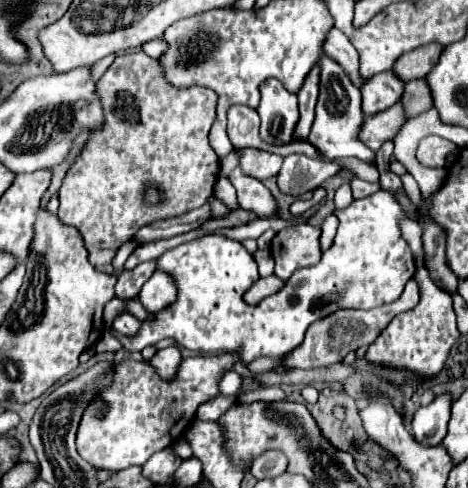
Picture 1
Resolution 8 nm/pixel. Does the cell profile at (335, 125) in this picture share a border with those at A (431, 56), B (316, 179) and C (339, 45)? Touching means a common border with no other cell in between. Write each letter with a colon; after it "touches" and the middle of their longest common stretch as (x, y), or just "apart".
A: apart
B: touches (329, 161)
C: touches (343, 69)

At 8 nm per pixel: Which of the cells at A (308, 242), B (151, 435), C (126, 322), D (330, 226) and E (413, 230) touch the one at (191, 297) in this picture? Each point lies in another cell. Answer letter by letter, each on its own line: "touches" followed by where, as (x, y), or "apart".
A: touches (304, 267)
B: touches (223, 352)
C: touches (125, 332)
D: touches (335, 232)
E: touches (407, 241)

